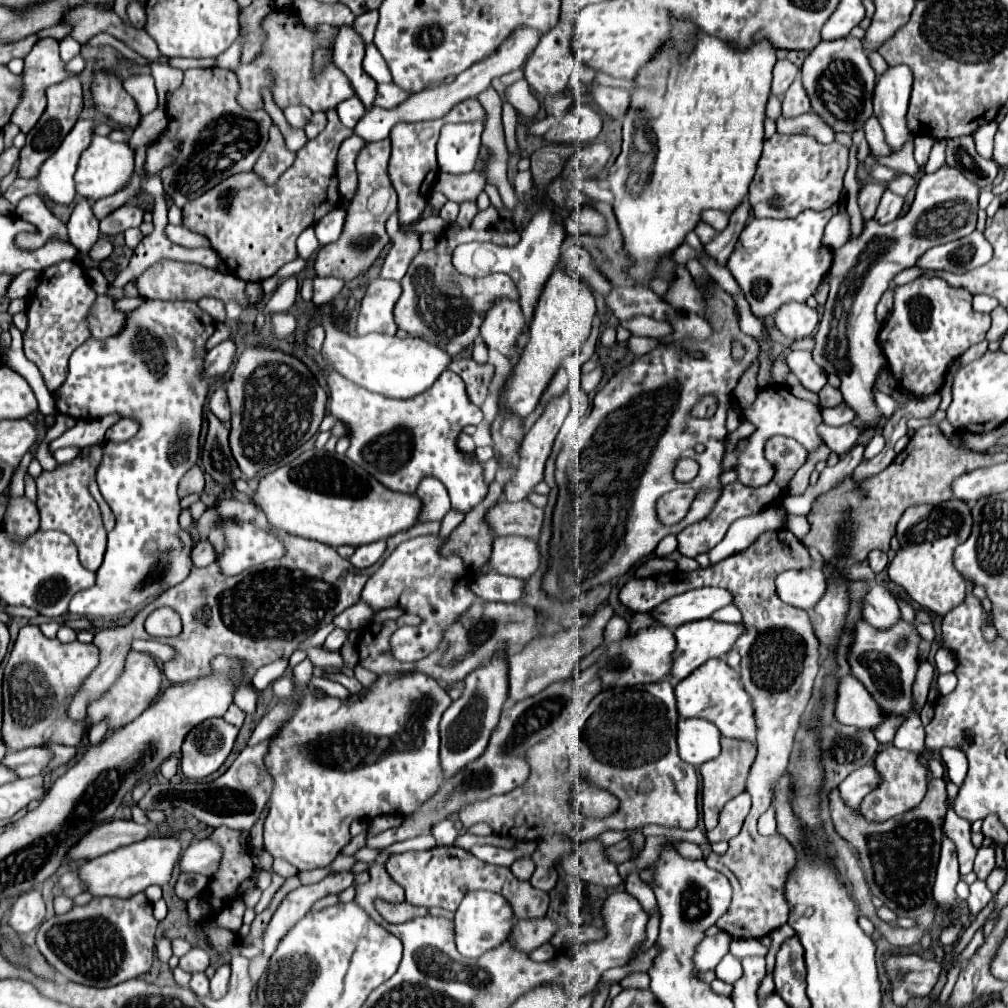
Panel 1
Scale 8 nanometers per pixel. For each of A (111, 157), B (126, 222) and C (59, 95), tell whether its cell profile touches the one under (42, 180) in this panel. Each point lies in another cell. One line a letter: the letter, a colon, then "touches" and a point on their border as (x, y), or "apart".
A: touches (77, 166)
B: apart
C: touches (53, 151)

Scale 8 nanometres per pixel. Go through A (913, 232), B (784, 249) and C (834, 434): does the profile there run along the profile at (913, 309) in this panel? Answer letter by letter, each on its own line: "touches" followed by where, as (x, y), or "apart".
A: touches (880, 345)
B: apart
C: apart

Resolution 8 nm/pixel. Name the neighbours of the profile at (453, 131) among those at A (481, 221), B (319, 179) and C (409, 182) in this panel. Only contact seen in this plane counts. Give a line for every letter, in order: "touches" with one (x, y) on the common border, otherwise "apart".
A: apart
B: apart
C: touches (440, 131)

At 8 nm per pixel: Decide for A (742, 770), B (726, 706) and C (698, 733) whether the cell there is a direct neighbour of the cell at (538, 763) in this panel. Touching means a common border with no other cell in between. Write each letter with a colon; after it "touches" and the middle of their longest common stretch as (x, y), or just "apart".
A: touches (699, 780)
B: touches (675, 703)
C: touches (677, 748)

